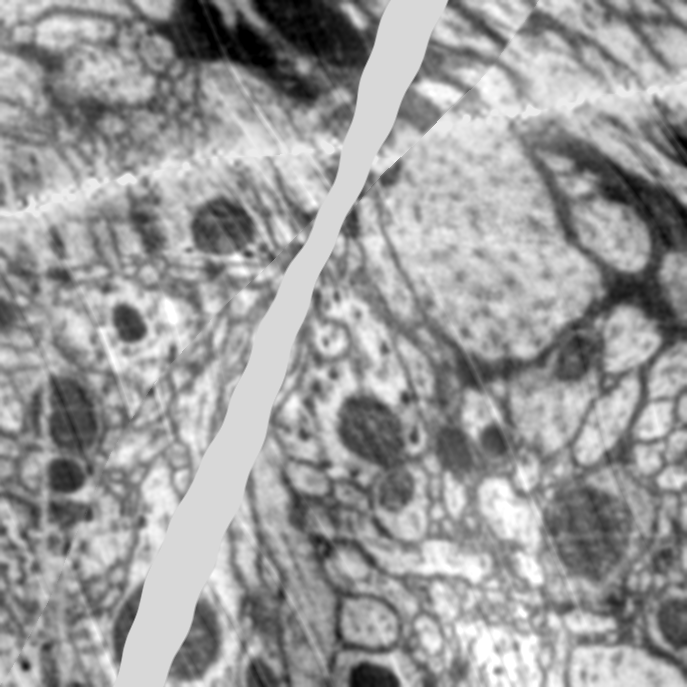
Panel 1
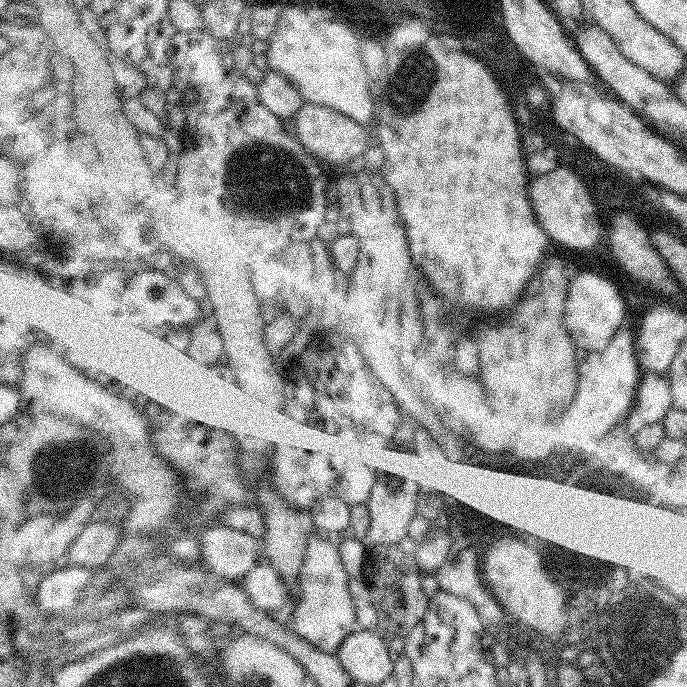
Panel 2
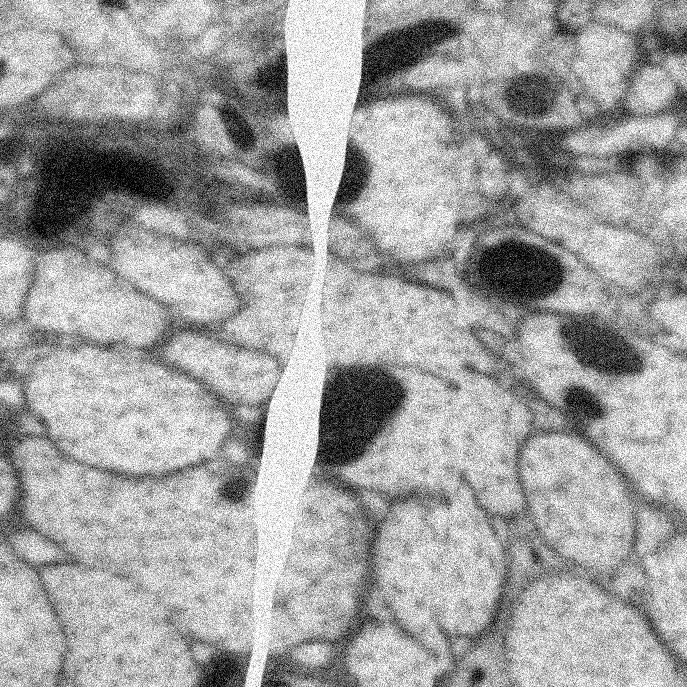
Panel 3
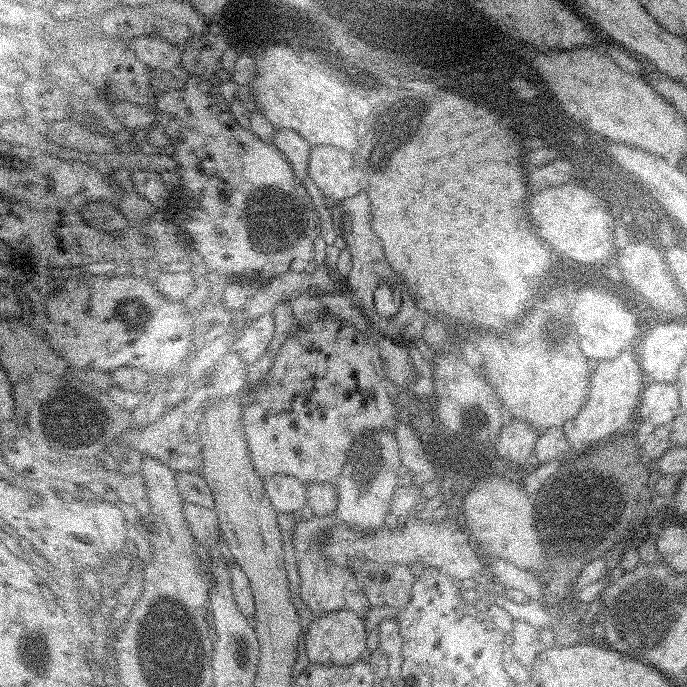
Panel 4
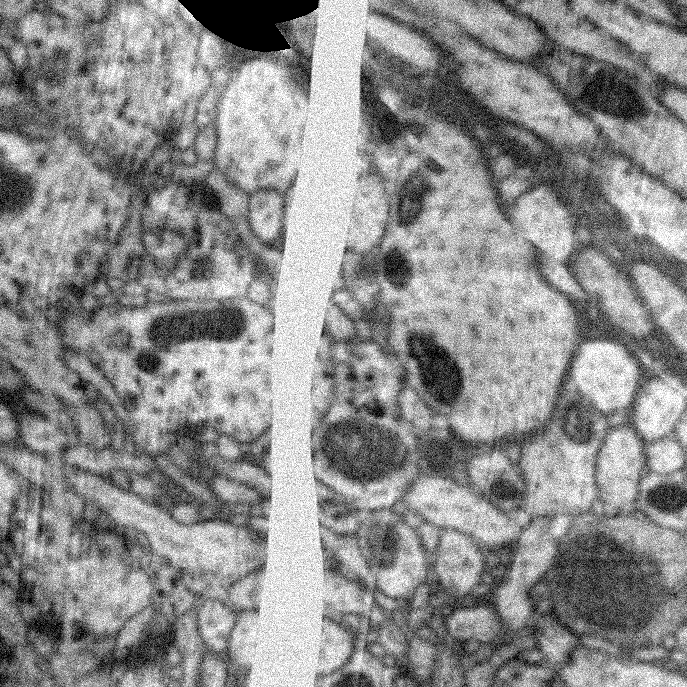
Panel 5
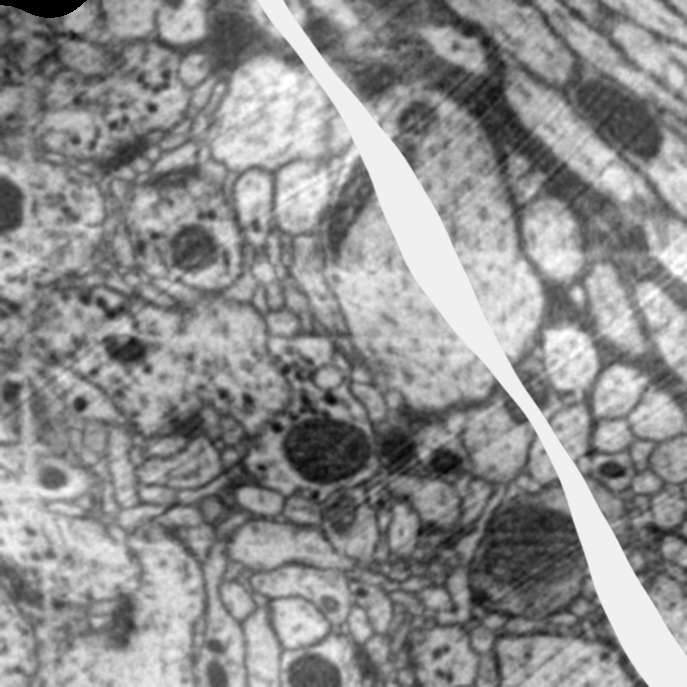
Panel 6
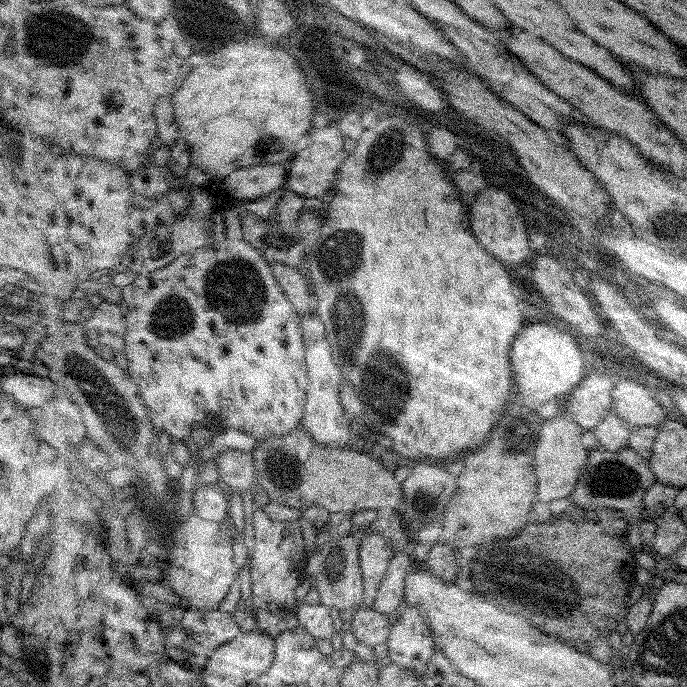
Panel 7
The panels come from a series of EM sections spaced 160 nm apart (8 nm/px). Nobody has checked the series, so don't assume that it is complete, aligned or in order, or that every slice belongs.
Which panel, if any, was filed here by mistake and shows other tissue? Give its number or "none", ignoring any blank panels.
3

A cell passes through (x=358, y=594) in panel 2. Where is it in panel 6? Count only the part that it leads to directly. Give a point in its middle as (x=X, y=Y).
(x=294, y=580)

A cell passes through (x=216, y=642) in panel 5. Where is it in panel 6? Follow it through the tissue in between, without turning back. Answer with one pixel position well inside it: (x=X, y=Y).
(x=239, y=601)

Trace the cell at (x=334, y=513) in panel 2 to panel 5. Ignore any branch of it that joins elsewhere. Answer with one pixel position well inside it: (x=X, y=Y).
(x=232, y=493)

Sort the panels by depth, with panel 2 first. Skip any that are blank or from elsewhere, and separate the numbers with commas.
2, 4, 1, 6, 5, 7

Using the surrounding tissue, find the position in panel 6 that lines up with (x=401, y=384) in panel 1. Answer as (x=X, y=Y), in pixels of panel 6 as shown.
(x=365, y=414)

